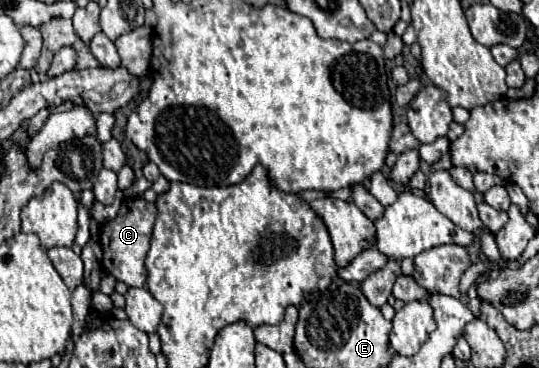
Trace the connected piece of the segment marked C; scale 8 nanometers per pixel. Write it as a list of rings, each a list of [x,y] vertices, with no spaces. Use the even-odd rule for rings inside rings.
[[[143,197],[127,199],[121,203],[119,213],[115,219],[107,221],[101,227],[101,249],[103,249],[103,263],[111,263],[111,273],[117,281],[127,283],[129,287],[143,287],[147,281],[145,271],[145,255],[149,251],[149,241],[153,233],[153,223],[157,219],[155,203],[145,201]]]

